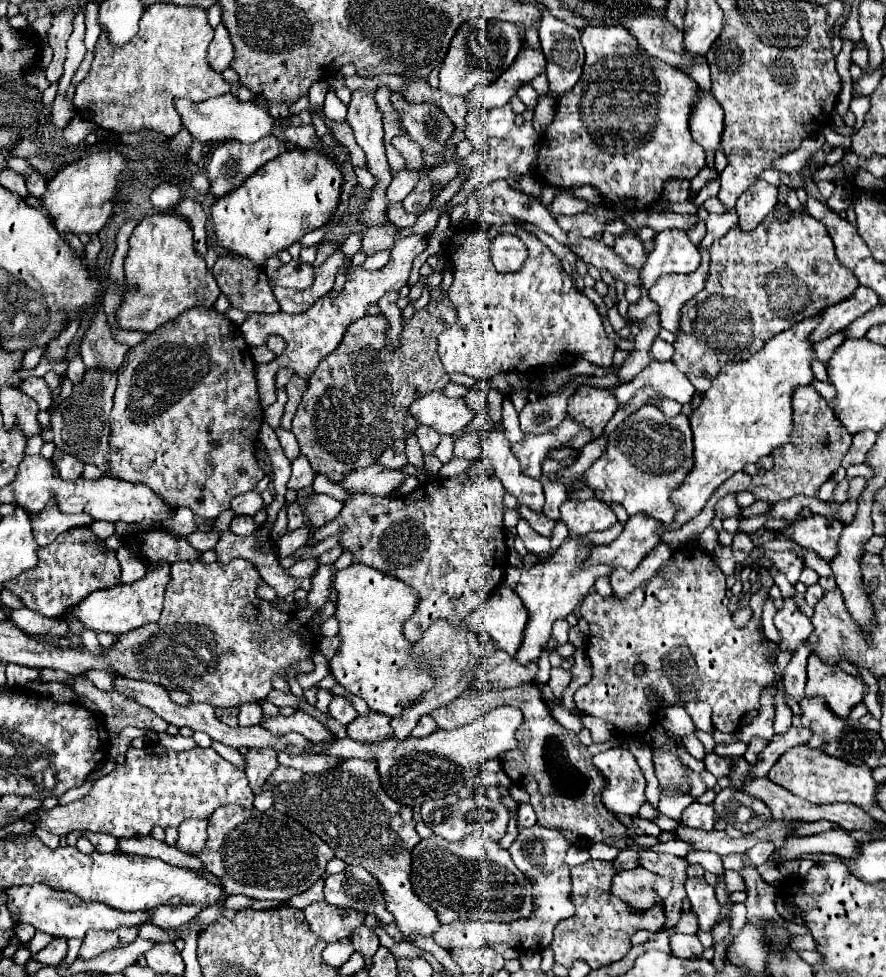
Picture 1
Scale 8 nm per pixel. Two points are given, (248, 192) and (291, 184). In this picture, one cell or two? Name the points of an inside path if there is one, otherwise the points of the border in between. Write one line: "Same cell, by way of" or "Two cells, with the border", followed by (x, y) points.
Same cell, by way of (254, 202), (288, 194)

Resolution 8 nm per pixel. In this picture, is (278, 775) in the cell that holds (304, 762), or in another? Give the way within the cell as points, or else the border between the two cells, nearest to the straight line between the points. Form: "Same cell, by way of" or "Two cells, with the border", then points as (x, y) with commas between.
Two cells, with the border (279, 765), (292, 767), (296, 770), (301, 770), (303, 773), (307, 775)

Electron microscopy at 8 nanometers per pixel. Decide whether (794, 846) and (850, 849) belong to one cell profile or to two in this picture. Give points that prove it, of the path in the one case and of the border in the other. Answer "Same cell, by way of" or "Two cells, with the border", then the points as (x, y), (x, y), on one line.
Same cell, by way of (822, 843)

